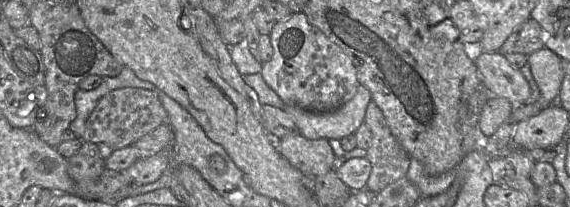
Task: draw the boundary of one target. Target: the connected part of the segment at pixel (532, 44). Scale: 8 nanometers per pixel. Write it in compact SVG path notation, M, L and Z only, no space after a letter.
M531 17L510 34L501 47L500 52L503 55L509 53L529 55L543 47L545 47L545 31Z

